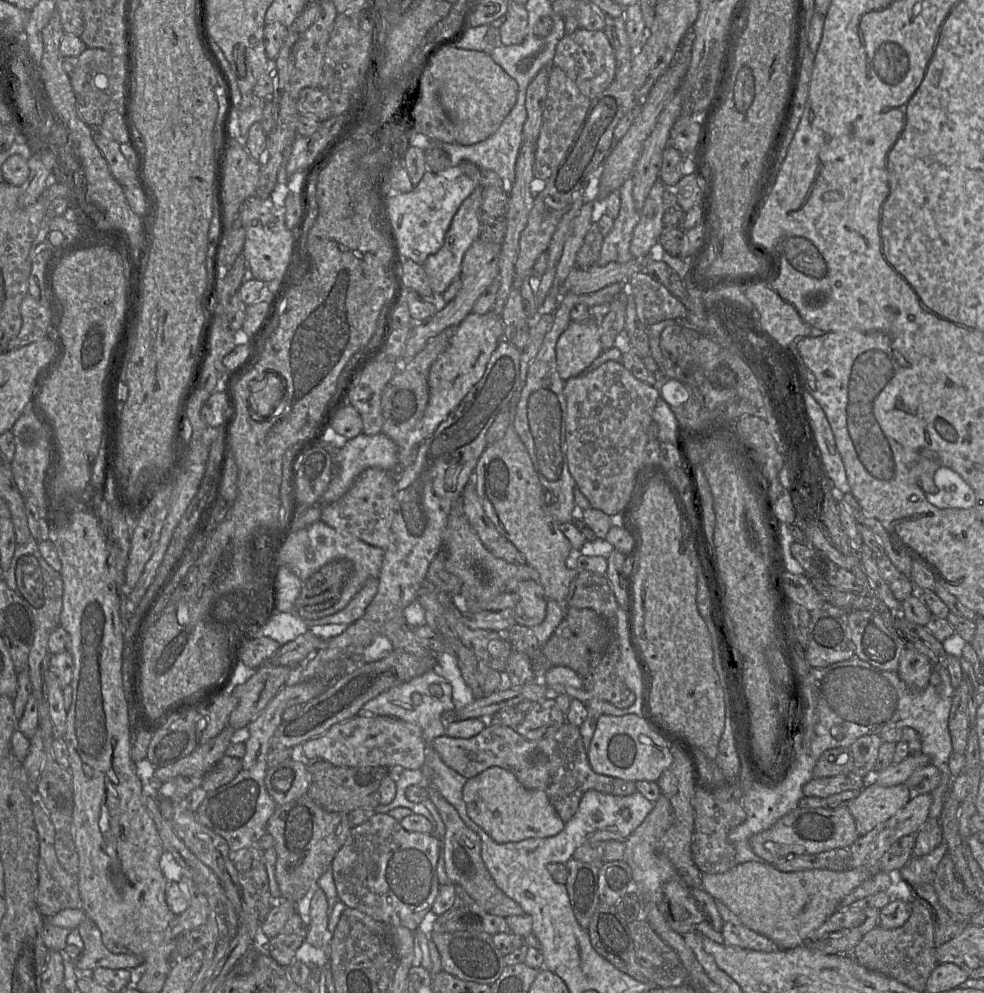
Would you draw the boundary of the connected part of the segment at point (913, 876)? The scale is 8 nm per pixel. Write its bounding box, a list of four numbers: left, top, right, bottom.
[899,842,947,884]

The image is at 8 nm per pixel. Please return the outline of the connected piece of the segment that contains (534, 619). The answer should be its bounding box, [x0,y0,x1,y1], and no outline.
[515,581,548,627]

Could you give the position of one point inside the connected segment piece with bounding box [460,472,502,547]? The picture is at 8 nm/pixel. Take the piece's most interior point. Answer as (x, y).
(479, 521)

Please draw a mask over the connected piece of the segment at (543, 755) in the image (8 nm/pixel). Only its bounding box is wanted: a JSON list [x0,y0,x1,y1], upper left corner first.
[430,722,637,823]

